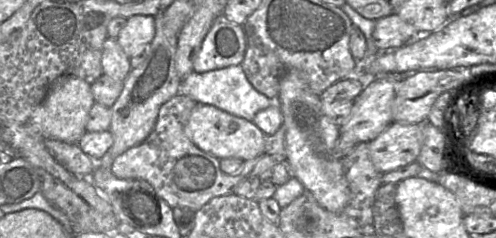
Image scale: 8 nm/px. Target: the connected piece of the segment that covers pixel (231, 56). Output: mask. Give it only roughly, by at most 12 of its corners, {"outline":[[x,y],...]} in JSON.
{"outline":[[217,17],[193,64],[196,73],[240,65],[243,25]]}

